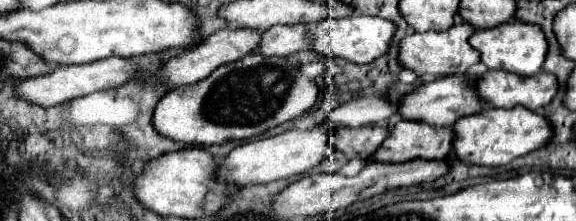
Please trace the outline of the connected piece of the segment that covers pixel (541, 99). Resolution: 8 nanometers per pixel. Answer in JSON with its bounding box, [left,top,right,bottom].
[476,71,558,111]

